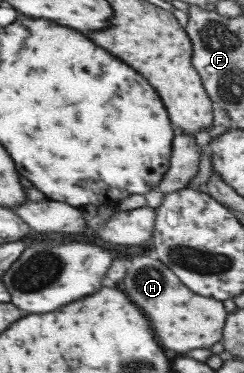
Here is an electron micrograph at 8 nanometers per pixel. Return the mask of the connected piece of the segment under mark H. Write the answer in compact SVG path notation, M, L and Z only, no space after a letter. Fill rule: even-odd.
M147 251L130 260L122 278L122 292L144 312L158 344L166 350L188 352L194 348L208 348L220 340L226 316L222 304L192 294L160 260L149 257Z

